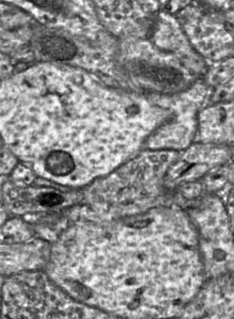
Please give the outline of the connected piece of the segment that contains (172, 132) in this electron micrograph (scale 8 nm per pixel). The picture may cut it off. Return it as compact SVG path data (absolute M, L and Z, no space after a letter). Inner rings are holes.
M202 77L197 78L186 90L173 94L148 91L145 94L153 104L172 112L172 118L155 129L144 141L143 149L160 150L174 149L183 152L192 142L198 131L198 113L210 105L214 88L208 85Z

